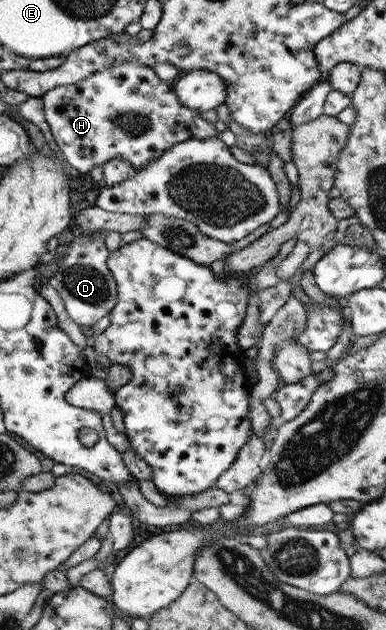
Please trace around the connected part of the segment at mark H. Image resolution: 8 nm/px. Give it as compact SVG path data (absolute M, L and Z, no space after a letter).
M134 60L114 62L109 68L104 68L104 70L96 72L96 74L88 76L85 80L80 80L80 82L76 82L75 84L52 88L52 90L49 90L45 95L41 96L41 98L44 102L44 115L57 146L59 146L61 152L64 154L65 160L82 174L90 173L95 166L105 166L111 159L125 159L127 162L130 162L131 168L137 170L138 168L143 168L148 162L159 159L168 148L175 146L177 143L184 143L189 139L206 139L218 134L218 132L215 132L215 128L213 128L213 123L203 119L199 110L187 108L180 103L179 96L173 94L173 90L169 88L169 83L163 83L161 79L157 77L157 74L153 71L153 66L145 66Z

